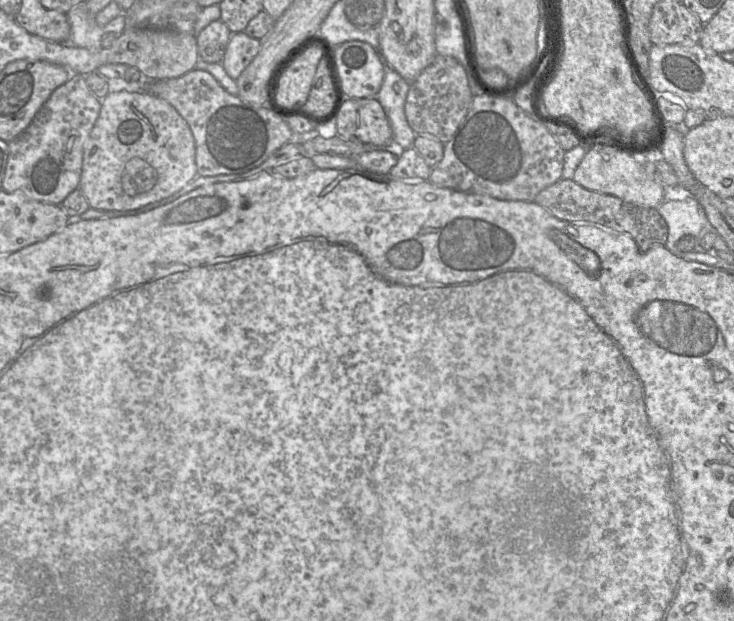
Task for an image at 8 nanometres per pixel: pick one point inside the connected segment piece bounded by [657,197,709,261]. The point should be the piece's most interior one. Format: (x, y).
(686, 217)

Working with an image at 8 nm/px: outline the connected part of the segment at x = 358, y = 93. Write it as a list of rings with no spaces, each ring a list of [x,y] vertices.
[[[334,44],[333,57],[347,98],[376,97],[384,79],[384,61],[370,44]]]

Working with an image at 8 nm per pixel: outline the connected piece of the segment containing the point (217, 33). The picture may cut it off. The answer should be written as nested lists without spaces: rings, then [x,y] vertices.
[[[221,20],[211,22],[196,36],[199,58],[207,63],[221,63],[231,36]]]

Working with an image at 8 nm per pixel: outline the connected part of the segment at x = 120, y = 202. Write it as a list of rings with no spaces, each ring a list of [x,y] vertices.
[[[145,91],[109,92],[84,144],[79,188],[93,209],[137,210],[192,182],[198,176],[195,158],[191,129],[167,101]]]

